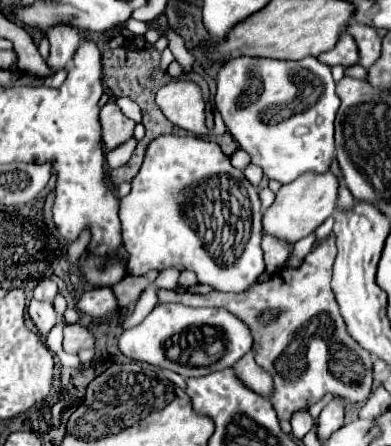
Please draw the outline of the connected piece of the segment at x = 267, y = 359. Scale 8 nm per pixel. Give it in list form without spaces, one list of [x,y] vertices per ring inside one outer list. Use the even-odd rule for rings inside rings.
[[[326,238],[312,248],[302,266],[294,270],[284,268],[270,280],[250,288],[250,292],[208,292],[198,296],[188,292],[158,290],[158,300],[180,302],[186,306],[218,306],[248,324],[254,338],[254,358],[274,378],[274,394],[270,402],[280,420],[290,420],[294,412],[308,410],[324,394],[340,396],[348,402],[366,402],[372,390],[372,354],[346,332],[346,324],[330,288],[330,268],[334,258],[334,238]],[[266,308],[280,308],[282,316],[276,322],[262,326],[258,322],[258,314]]]

